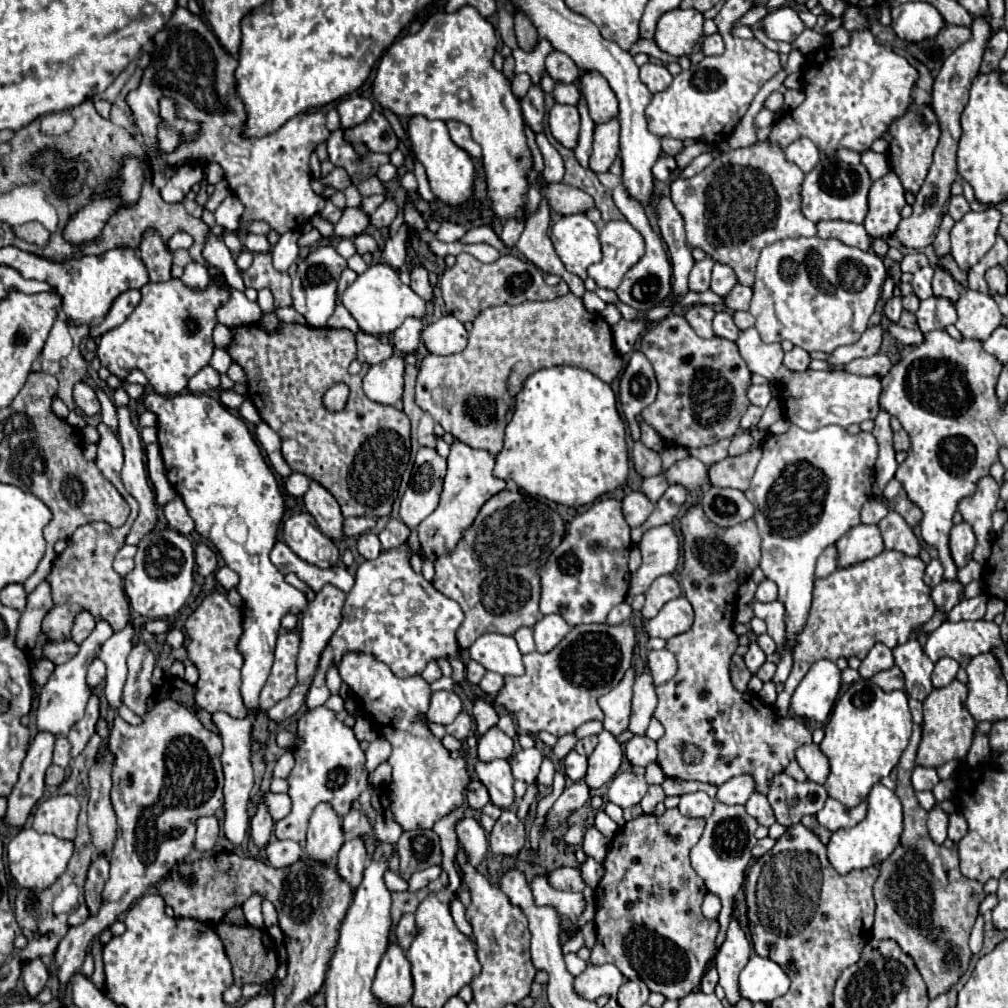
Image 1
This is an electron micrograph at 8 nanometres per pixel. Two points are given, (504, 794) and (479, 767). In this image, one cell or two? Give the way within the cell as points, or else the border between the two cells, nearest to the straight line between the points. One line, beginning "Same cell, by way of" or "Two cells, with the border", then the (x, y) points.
Same cell, by way of (506, 791)

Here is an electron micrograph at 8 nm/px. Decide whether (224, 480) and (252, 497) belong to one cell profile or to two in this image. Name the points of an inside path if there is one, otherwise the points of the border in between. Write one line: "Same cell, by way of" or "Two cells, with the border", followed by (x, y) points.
Same cell, by way of (238, 487)

